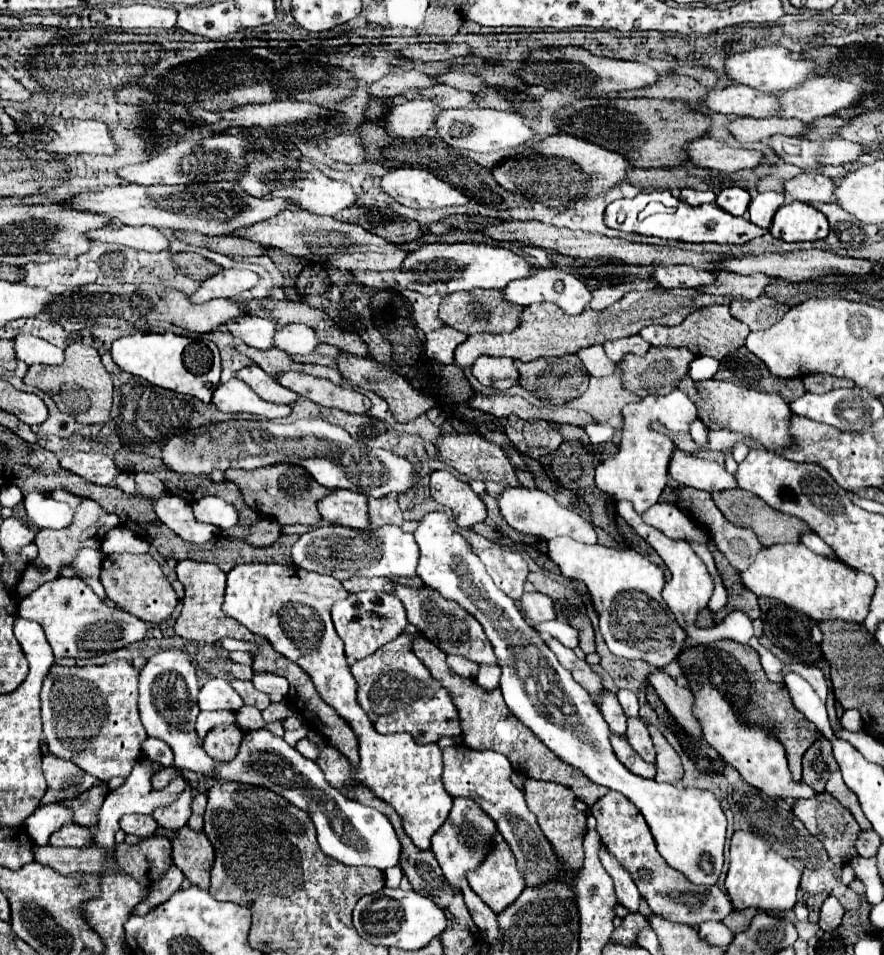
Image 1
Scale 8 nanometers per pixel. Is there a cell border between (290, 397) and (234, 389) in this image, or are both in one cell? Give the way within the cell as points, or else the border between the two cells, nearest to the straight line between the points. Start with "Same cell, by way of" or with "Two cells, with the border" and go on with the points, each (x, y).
Two cells, with the border (235, 377), (244, 381), (266, 402), (293, 405)

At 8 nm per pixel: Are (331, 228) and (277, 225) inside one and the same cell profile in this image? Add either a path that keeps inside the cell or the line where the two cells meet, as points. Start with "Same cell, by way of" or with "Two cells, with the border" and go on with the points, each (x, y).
Same cell, by way of (303, 229)

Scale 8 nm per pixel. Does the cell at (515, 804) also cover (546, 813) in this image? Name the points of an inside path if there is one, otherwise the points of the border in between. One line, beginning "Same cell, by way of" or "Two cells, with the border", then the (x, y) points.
Two cells, with the border (523, 790), (528, 808), (536, 815), (544, 836), (548, 837), (556, 854), (559, 855), (561, 861), (563, 861), (570, 872)

